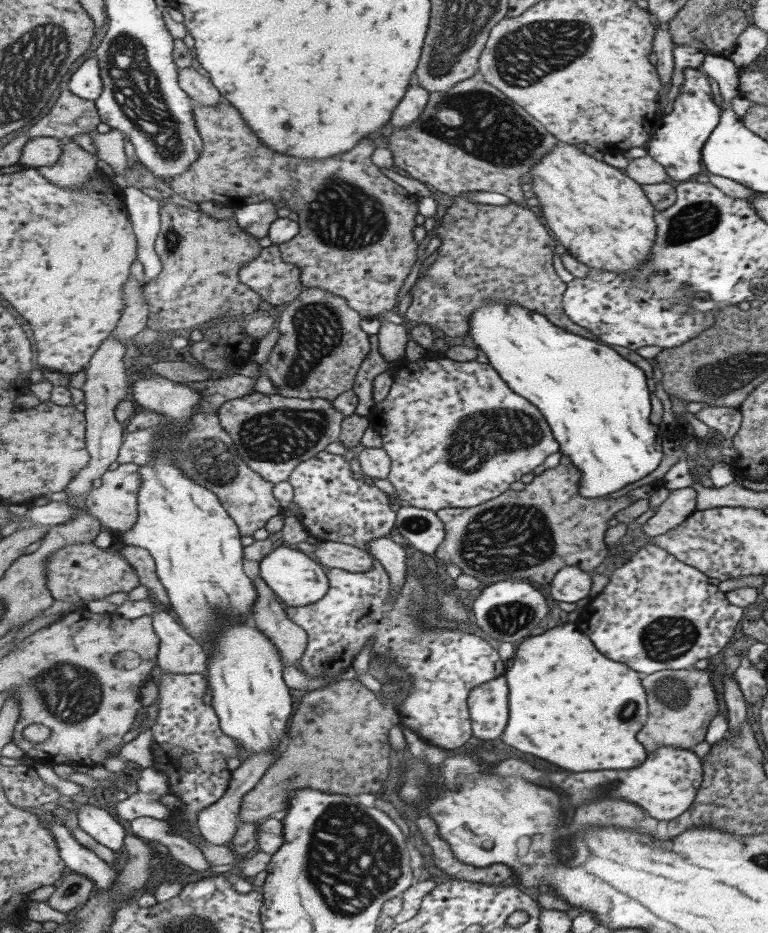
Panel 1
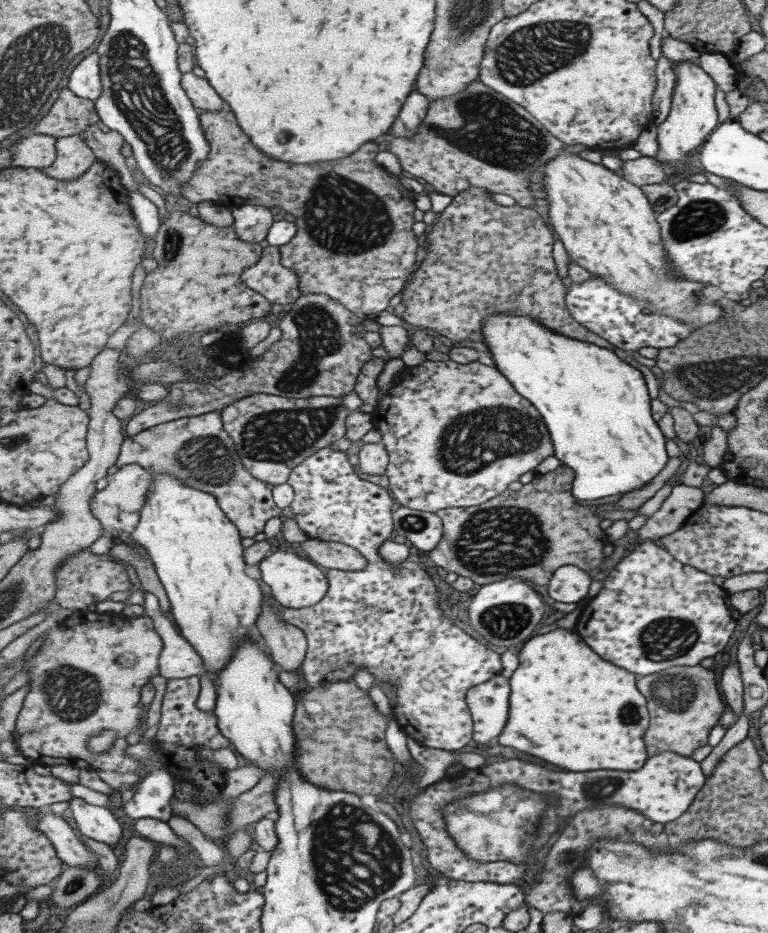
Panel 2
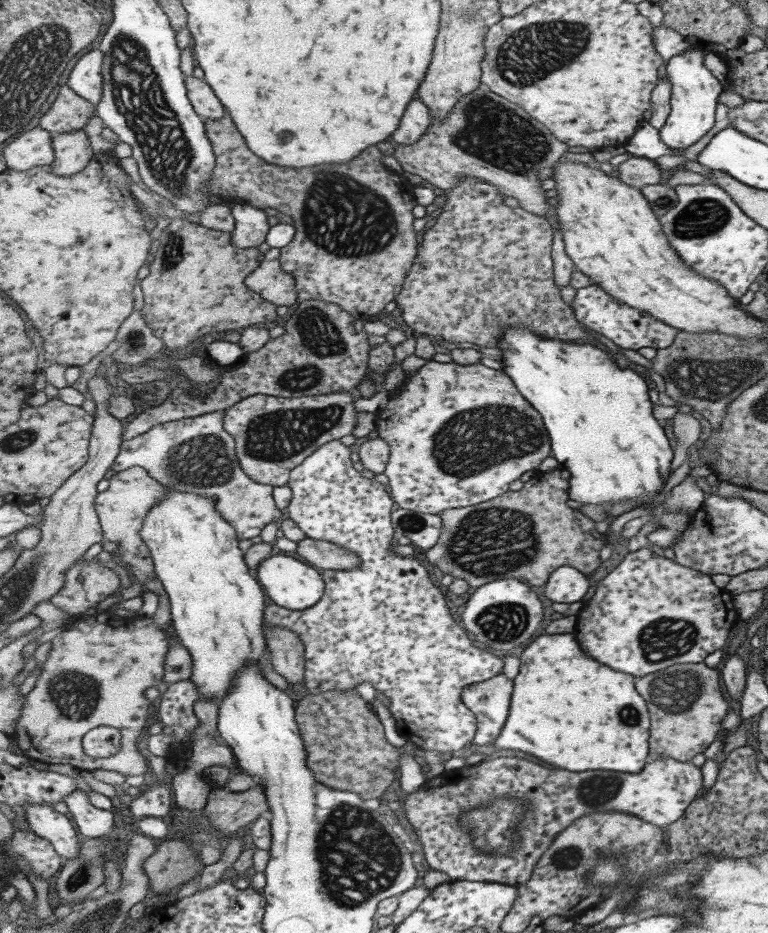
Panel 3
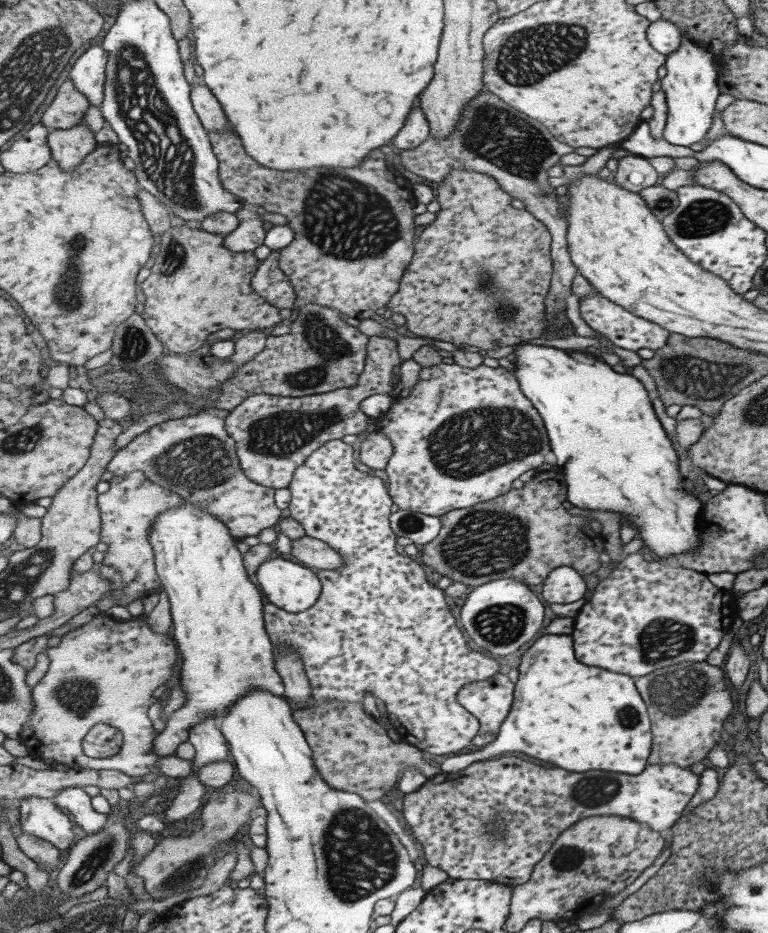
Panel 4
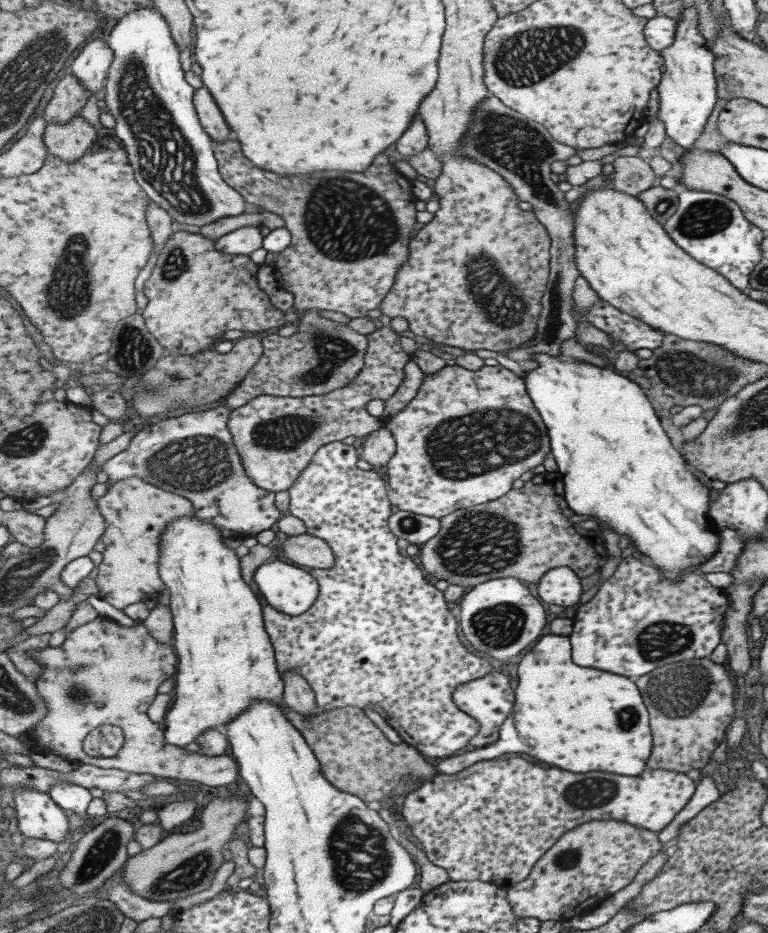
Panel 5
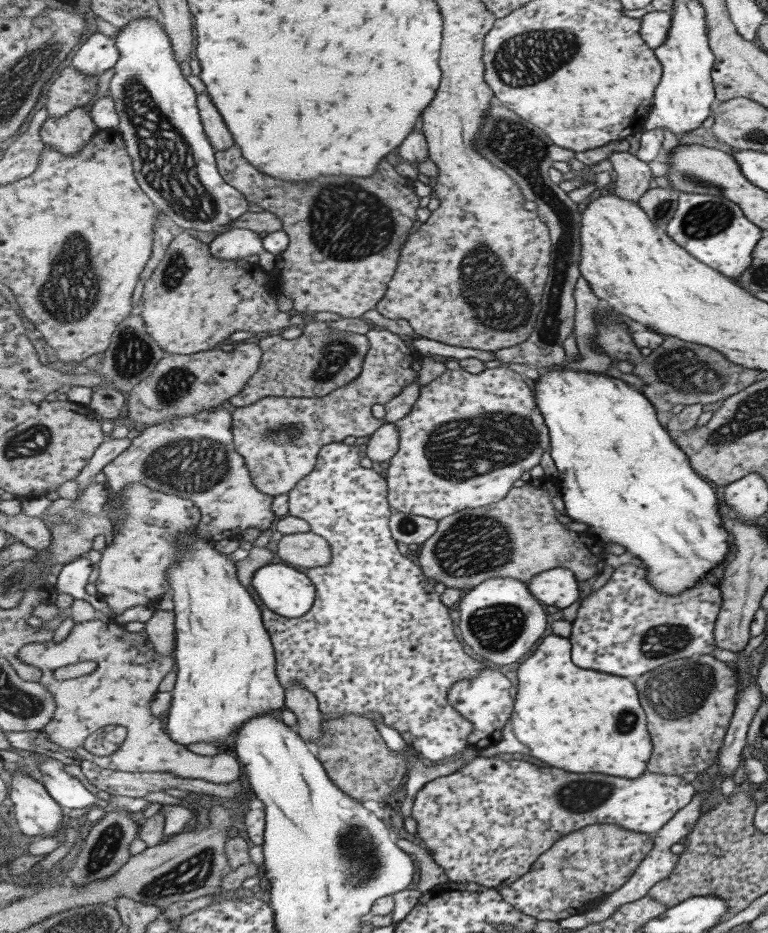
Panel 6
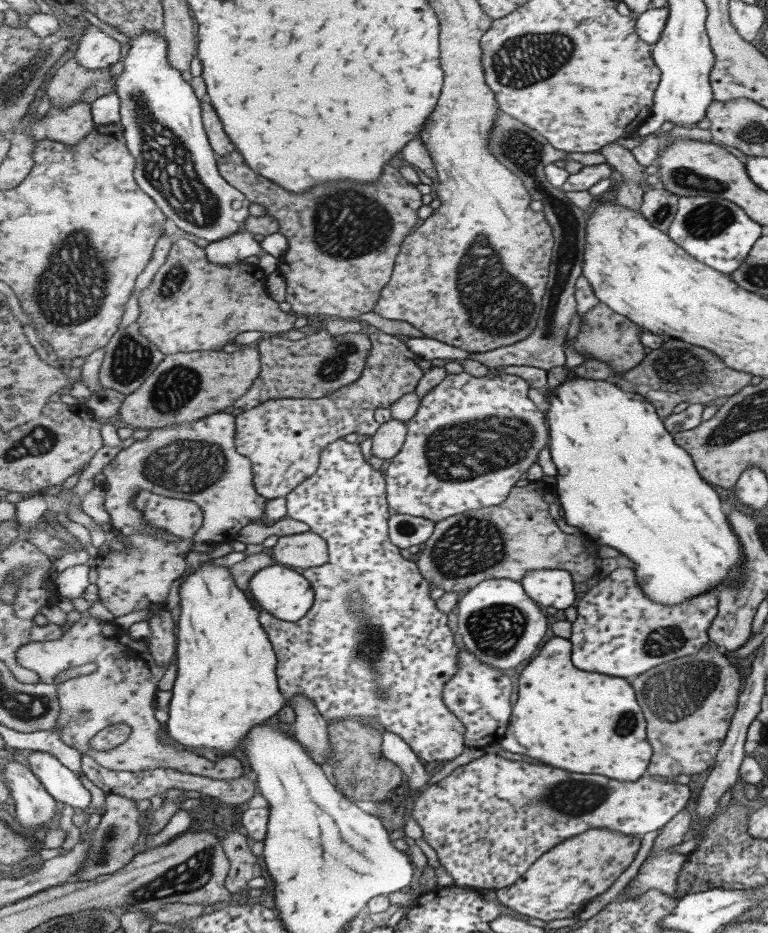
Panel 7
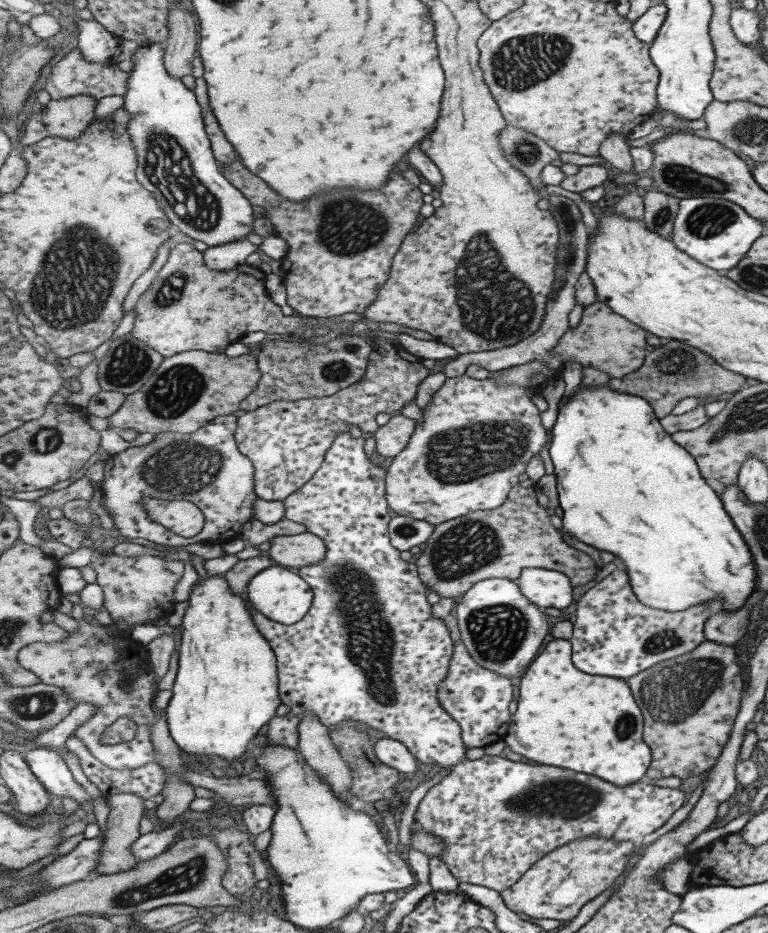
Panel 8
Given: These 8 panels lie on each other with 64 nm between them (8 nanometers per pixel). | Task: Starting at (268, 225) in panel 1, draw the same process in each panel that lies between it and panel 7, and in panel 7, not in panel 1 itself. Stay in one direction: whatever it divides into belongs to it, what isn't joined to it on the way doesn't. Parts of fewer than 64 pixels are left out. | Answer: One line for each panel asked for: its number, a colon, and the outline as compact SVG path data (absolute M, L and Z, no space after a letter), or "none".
2: M235 206L233 208L235 214L235 228L237 234L243 240L249 242L263 242L265 238L269 238L271 228L275 226L275 216L271 212L271 206Z
3: M233 206L233 216L237 218L237 228L233 230L233 242L241 248L261 246L267 242L271 224L267 212L255 206Z
4: M243 206L235 214L241 218L241 226L227 236L225 246L235 252L253 252L255 248L263 246L269 230L265 230L265 222L257 214L257 210L251 206Z
5: M245 226L245 228L239 228L239 230L219 238L217 248L227 254L251 254L259 248L265 248L265 238L267 236L263 236L259 228Z
6: M237 228L237 230L227 230L223 232L213 244L213 254L217 258L225 260L237 260L237 258L247 258L253 254L259 254L259 268L263 272L275 272L279 256L271 254L265 248L265 238L261 238L257 232L247 230L247 228Z
7: M237 232L237 234L231 234L223 240L217 240L217 242L211 242L207 246L207 252L209 252L209 260L211 262L219 262L219 264L239 264L239 262L245 262L245 258L249 256L257 256L261 258L261 274L271 276L279 270L279 262L281 258L275 258L273 254L269 254L263 246L263 242L257 242L255 236L251 232Z

